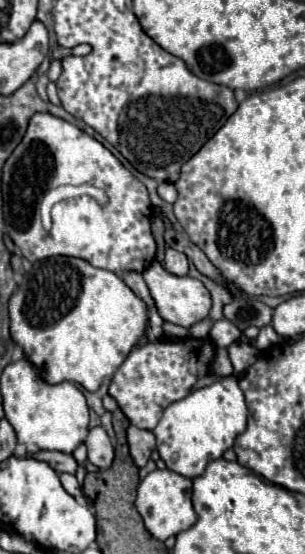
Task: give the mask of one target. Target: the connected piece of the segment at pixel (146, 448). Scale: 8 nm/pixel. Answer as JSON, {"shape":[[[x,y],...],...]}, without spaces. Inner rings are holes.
{"shape":[[[129,426],[127,428],[127,444],[129,444],[129,452],[131,452],[133,462],[141,468],[147,464],[147,460],[151,458],[151,452],[155,450],[155,436],[149,430]]]}

